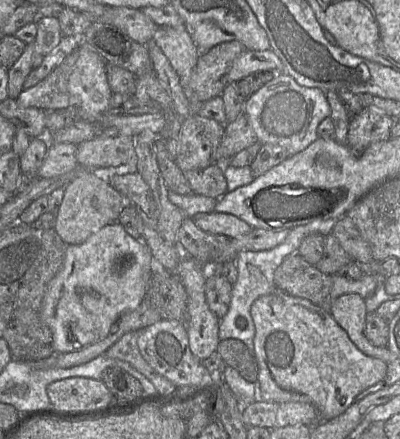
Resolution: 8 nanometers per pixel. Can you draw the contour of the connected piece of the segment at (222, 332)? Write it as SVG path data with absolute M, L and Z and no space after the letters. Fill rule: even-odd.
M329 218L324 220L316 220L312 223L299 225L290 229L287 238L279 245L261 251L240 251L236 257L235 262L238 269L238 277L236 282L232 285L231 301L226 315L219 321L219 339L238 339L245 343L248 350L254 354L254 336L255 326L250 313L250 308L253 302L263 295L273 293L276 290L274 283L274 272L276 268L282 263L285 257L292 253L296 253L301 241L308 235L318 233L324 237L332 233L332 229L339 218ZM239 317L243 317L247 321L247 326L244 329L236 325Z

